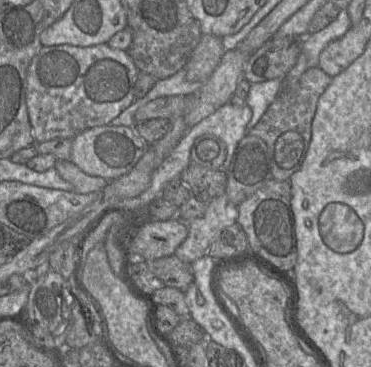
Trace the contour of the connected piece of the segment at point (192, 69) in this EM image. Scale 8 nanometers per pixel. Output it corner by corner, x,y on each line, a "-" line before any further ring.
203,34
185,65
186,79
205,83
219,65
225,51
222,38

